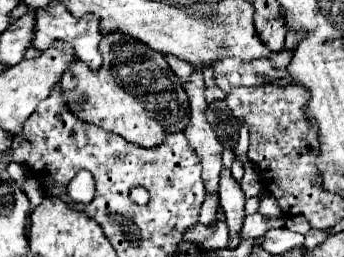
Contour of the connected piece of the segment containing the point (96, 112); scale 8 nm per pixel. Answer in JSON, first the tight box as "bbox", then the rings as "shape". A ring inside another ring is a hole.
{"bbox":[60,32,190,148],"shape":[[[120,32],[104,34],[100,52],[104,54],[104,66],[100,70],[92,72],[84,62],[76,60],[70,64],[70,68],[66,70],[66,74],[60,82],[64,102],[76,118],[80,118],[82,122],[96,124],[108,132],[114,132],[114,134],[122,136],[124,140],[138,144],[142,148],[160,146],[166,136],[184,132],[186,122],[190,122],[190,102],[188,102],[182,86],[178,86],[178,82],[180,82],[178,76],[170,70],[170,66],[166,64],[166,58],[162,58],[162,54],[150,50],[142,42],[138,42],[126,34],[120,34]]]}

